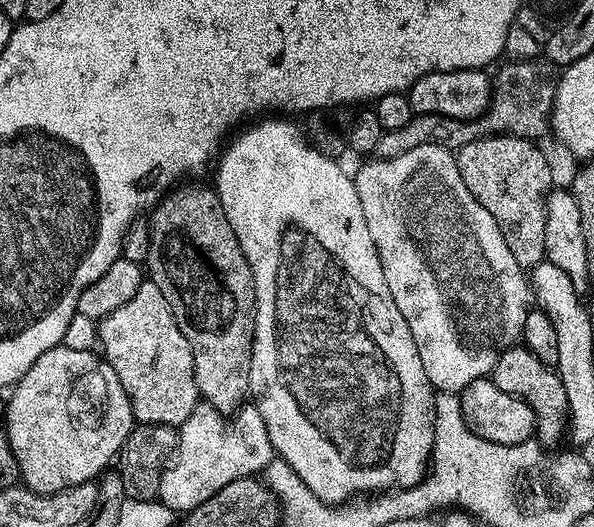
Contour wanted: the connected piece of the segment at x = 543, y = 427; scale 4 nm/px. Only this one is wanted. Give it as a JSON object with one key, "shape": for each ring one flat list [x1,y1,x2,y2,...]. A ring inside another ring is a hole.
{"shape":[[516,346,508,348,501,354,493,373,493,379,497,386,501,386,501,390,505,390,505,394,523,397,529,410,533,410,535,415,534,439,544,446,562,442,563,432,565,436,569,428,567,395,559,373,552,365,541,362,541,358,537,358,537,354,533,354,529,349]]}

